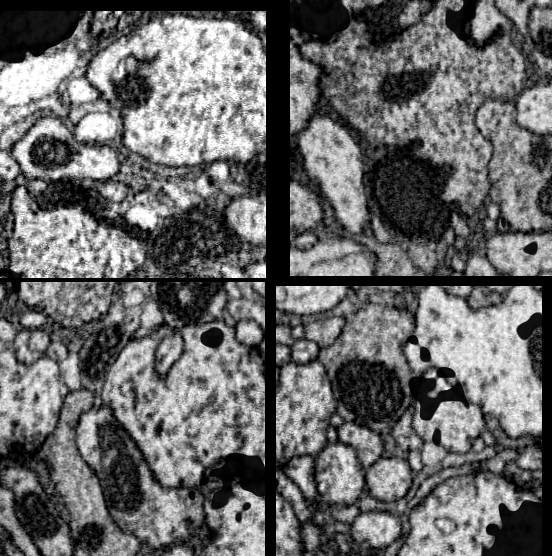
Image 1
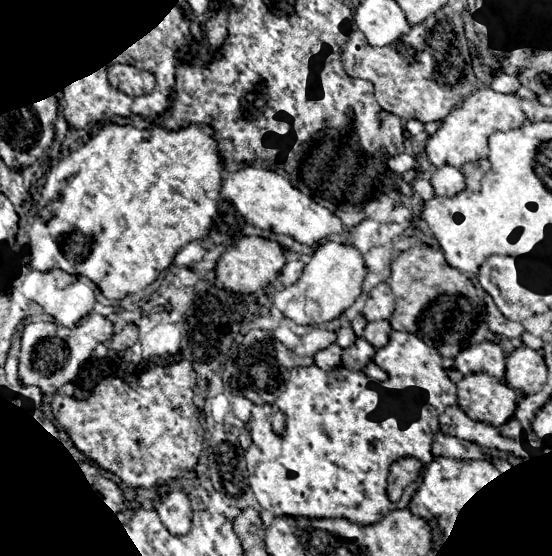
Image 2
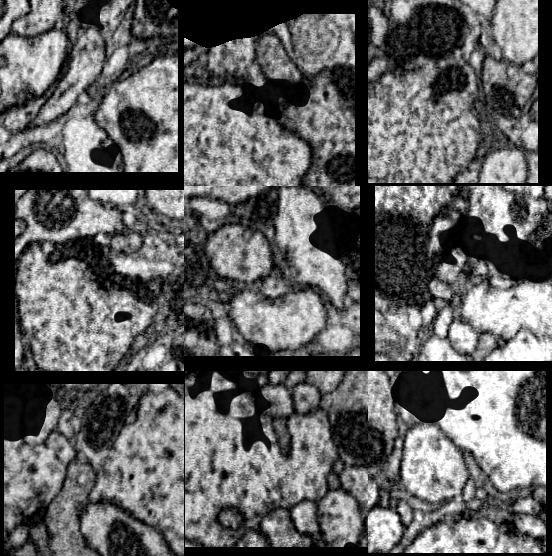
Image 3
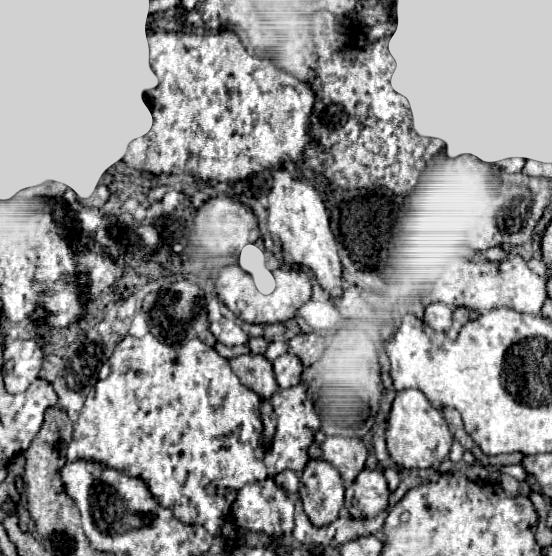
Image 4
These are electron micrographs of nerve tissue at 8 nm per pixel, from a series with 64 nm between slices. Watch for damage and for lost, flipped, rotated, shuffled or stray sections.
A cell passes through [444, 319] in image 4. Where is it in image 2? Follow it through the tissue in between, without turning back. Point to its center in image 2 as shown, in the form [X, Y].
[448, 181]

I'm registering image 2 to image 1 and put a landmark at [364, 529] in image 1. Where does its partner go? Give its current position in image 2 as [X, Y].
[540, 424]

